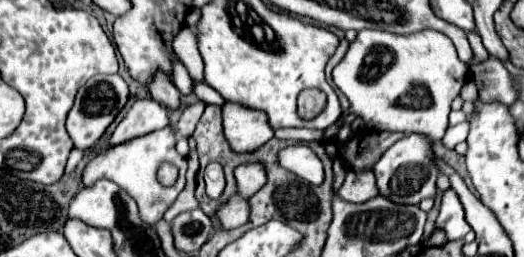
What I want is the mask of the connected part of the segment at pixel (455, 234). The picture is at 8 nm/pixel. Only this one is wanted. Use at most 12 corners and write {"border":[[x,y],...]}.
{"border":[[452,189],[442,195],[436,227],[450,241],[470,231],[462,203]]}

